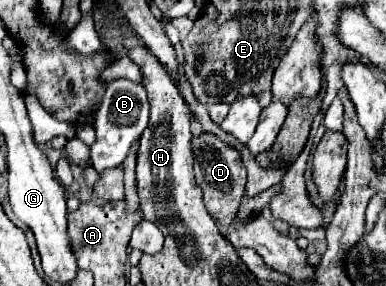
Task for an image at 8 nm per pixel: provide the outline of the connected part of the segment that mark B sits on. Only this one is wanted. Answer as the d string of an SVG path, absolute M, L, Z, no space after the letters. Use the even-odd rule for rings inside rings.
M116 78L108 82L94 122L96 142L90 146L90 166L96 172L102 172L106 168L116 168L124 162L132 142L140 138L140 134L148 124L148 114L150 114L148 110L150 110L150 104L142 84L136 84L126 78Z

